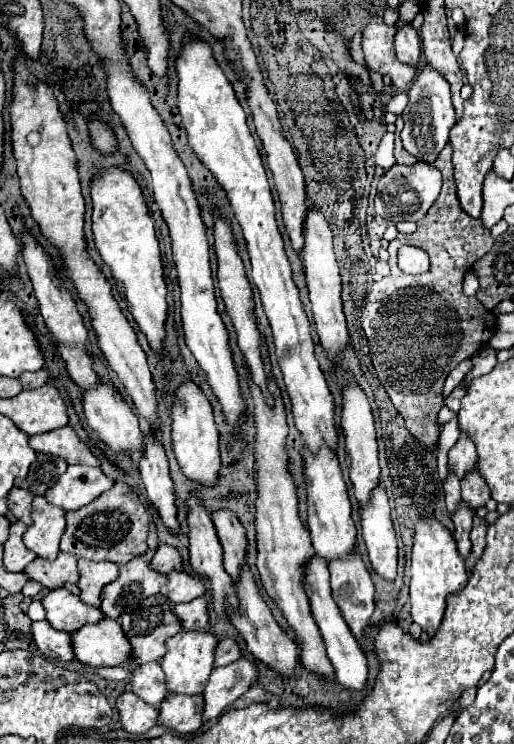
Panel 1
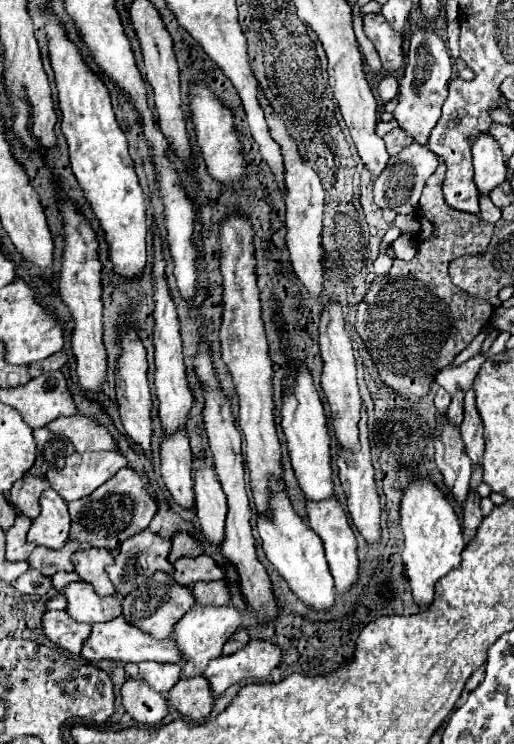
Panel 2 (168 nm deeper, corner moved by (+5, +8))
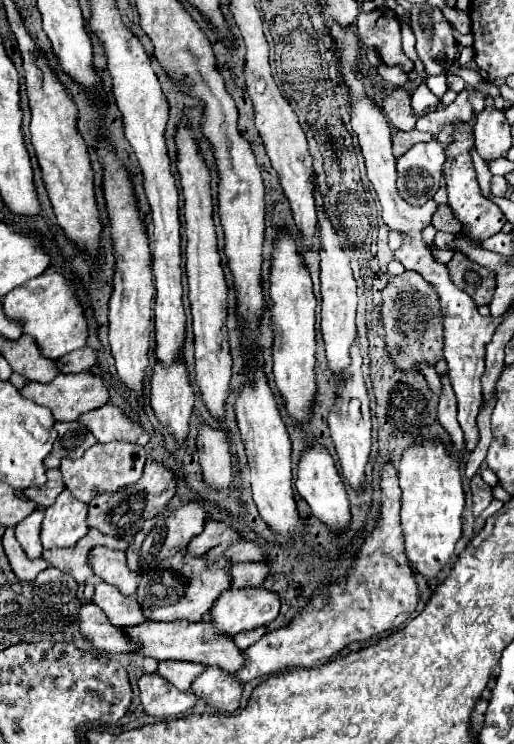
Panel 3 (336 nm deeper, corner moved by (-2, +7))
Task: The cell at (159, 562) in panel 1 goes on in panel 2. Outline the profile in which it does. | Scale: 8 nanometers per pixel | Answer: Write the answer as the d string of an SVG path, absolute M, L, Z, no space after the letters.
M177 532L173 536L173 546L171 546L171 554L169 554L169 562L175 562L183 556L199 556L203 554L203 546L201 542L189 534L189 532Z

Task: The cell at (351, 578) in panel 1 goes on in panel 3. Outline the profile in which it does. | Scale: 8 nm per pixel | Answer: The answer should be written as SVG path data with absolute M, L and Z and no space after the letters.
M312 443L308 449L304 449L298 465L298 477L296 477L296 489L302 495L302 499L310 505L312 515L324 523L324 527L338 535L348 529L350 525L350 503L346 495L346 487L342 483L342 477L336 471L334 459L328 455L328 451L322 445Z

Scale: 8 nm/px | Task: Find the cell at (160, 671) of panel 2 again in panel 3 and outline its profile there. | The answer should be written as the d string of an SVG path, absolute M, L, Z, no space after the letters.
M160 661L158 663L158 675L164 677L170 685L174 685L180 691L190 689L192 679L198 677L204 669L206 669L204 665L194 665L194 663L184 663L184 661Z

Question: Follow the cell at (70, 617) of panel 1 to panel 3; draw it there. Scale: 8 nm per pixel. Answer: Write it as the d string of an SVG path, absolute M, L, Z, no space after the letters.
M98 583L94 589L92 601L94 601L94 605L98 605L106 613L108 621L116 627L138 625L144 621L142 609L140 609L136 597L124 597L112 585Z

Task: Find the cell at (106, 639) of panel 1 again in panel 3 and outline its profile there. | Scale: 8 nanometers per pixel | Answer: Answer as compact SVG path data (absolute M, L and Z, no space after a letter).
M144 621L134 627L124 627L122 629L124 637L130 639L132 643L138 643L138 649L132 649L130 653L142 655L142 657L152 657L156 661L164 659L174 659L174 661L190 661L190 663L200 663L206 667L220 667L222 671L234 673L242 667L242 651L234 645L234 641L228 637L214 637L210 633L210 623L156 623L156 621Z

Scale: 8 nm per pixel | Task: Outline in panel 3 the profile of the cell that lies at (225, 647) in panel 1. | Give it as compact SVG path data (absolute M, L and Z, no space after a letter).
M258 627L258 629L252 629L250 633L238 633L238 637L234 637L234 643L238 645L238 649L248 649L250 645L254 645L262 635L266 633L266 627Z

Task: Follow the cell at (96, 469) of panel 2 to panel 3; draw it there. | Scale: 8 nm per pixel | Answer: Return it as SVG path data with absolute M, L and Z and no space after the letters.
M112 441L112 443L106 443L106 445L96 443L76 461L62 459L60 471L62 471L62 477L64 477L64 485L72 491L72 495L82 503L90 503L100 493L118 491L122 487L136 483L142 477L144 463L146 463L144 447L134 445L134 443Z

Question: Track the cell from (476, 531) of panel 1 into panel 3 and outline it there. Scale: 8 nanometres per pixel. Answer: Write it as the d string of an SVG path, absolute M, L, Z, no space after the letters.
M476 473L470 481L472 487L472 495L474 495L474 517L480 517L480 513L490 505L492 497L492 489L484 483L484 479L480 477L480 473Z

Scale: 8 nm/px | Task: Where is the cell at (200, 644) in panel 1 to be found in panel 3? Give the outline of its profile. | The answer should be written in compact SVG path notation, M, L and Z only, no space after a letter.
M228 589L210 609L210 623L216 631L234 637L236 633L268 625L280 609L278 595L258 589Z

